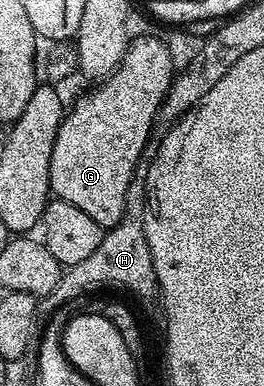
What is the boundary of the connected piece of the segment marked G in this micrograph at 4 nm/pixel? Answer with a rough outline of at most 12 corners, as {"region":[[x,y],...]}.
{"region":[[135,38],[64,114],[51,192],[105,231],[172,86],[165,40]]}

